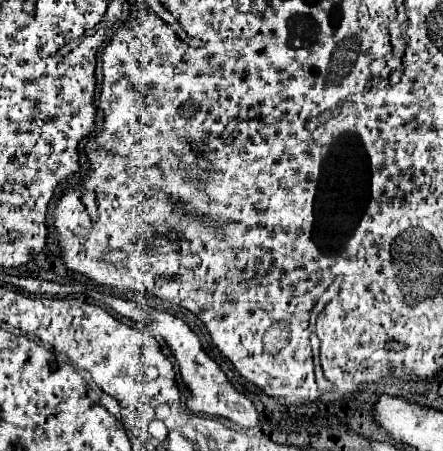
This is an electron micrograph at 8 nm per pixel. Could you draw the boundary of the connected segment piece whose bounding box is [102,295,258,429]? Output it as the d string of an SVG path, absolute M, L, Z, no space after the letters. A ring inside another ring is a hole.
M102 295L102 303L106 303L118 315L132 319L138 325L146 325L152 333L160 333L160 337L168 343L170 353L178 361L180 379L186 385L186 389L190 391L190 397L186 399L186 407L192 413L196 413L196 415L210 415L210 417L224 417L228 421L240 425L242 429L250 429L250 427L254 427L258 423L258 413L256 413L256 407L252 405L252 401L248 401L242 393L238 393L228 383L226 375L222 373L222 369L206 355L206 351L200 345L200 339L192 333L192 329L182 319L178 319L174 315L168 315L166 311L140 307L140 305L132 303L132 301L110 297L110 295Z

